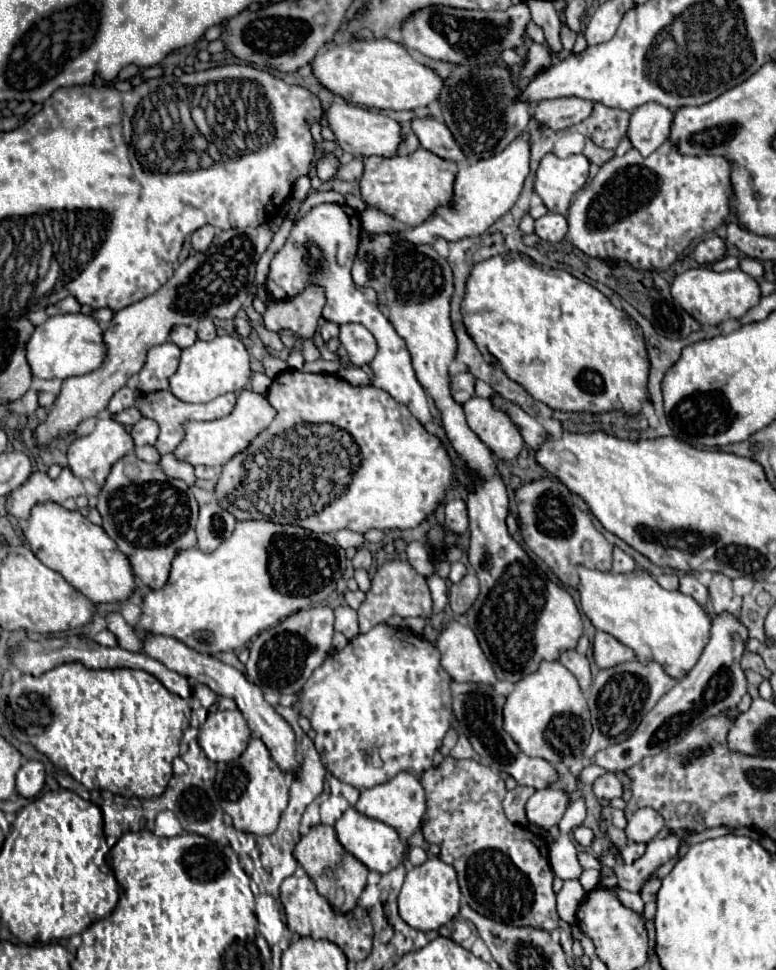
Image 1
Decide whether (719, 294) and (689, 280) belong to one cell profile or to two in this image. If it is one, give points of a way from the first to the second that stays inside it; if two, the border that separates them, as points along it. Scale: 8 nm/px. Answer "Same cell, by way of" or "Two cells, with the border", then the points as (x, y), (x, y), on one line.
Same cell, by way of (714, 291)

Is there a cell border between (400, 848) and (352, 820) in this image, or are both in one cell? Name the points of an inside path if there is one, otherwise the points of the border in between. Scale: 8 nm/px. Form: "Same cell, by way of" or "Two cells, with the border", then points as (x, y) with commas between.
Same cell, by way of (395, 859), (349, 827)

